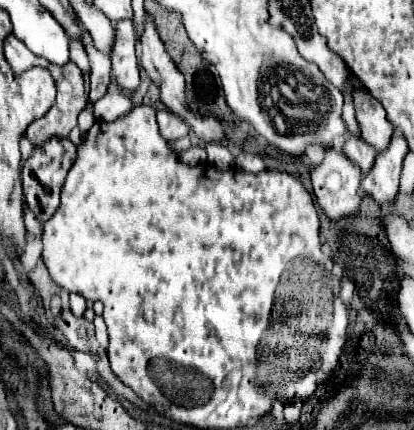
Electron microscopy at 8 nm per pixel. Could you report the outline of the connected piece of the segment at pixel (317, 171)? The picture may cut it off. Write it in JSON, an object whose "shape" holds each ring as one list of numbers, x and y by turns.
{"shape":[[325,148,323,162,311,170,311,184,315,190,317,204,331,220,341,220,359,212,359,202,361,202,359,182,361,182,359,166,351,162,343,152,337,152,335,148]]}

